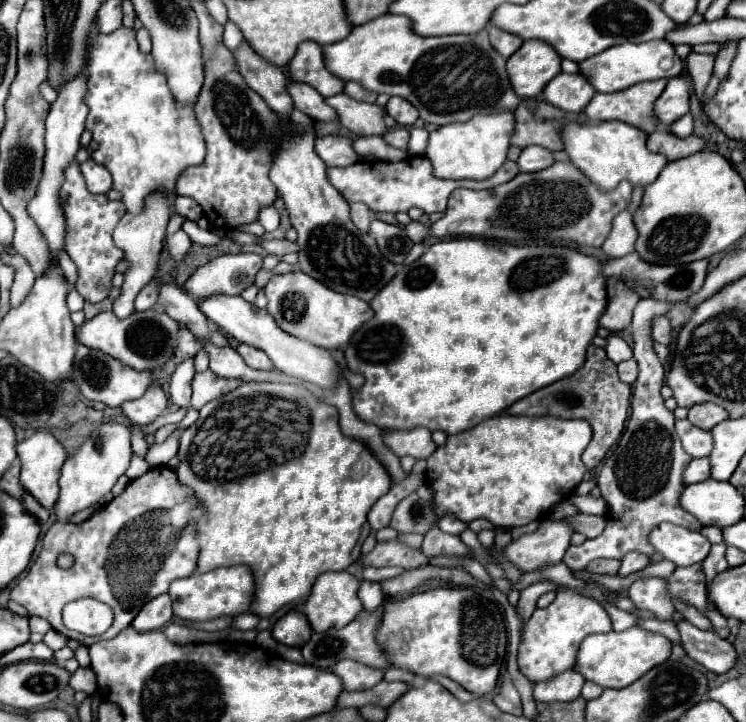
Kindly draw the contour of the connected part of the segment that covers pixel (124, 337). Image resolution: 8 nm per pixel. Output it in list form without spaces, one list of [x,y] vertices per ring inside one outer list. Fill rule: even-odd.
[[[145,310],[135,312],[127,318],[117,318],[113,312],[101,312],[93,320],[87,320],[75,334],[77,342],[101,350],[115,360],[121,360],[123,364],[135,368],[135,370],[155,370],[167,364],[167,360],[177,350],[177,338],[179,338],[179,322],[171,320],[167,314]]]

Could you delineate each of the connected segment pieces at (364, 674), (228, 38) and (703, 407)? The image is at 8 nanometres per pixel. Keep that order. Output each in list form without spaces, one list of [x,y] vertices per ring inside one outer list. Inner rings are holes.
[[[339,660],[335,664],[333,672],[341,678],[345,690],[363,690],[363,688],[373,688],[383,680],[383,672],[377,668],[363,666],[353,660]]]
[[[231,20],[225,22],[225,32],[223,32],[223,44],[229,48],[229,50],[235,50],[243,40],[243,34],[239,32],[237,24],[233,24]]]
[[[695,404],[693,408],[689,408],[689,422],[701,430],[711,430],[715,424],[727,418],[727,412],[717,404]]]

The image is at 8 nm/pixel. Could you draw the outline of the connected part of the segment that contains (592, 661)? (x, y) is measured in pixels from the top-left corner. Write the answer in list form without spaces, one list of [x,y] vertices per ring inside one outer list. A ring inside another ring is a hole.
[[[639,626],[629,628],[625,632],[609,632],[609,634],[591,634],[587,636],[579,650],[573,670],[577,670],[585,680],[599,684],[601,688],[621,690],[643,674],[647,674],[653,666],[665,662],[671,654],[671,642],[659,634],[647,632]]]

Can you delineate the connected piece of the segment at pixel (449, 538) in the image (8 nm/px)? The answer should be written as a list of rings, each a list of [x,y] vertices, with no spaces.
[[[433,524],[431,532],[425,534],[423,540],[423,552],[431,558],[437,554],[457,554],[457,556],[473,556],[471,548],[467,548],[459,536],[453,534],[445,534],[437,528],[437,524]]]

